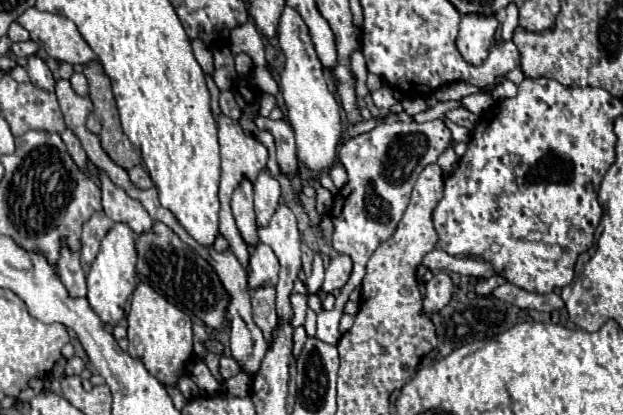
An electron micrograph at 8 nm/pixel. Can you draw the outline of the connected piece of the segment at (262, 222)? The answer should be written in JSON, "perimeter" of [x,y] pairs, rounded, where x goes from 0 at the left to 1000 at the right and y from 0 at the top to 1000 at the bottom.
{"perimeter":[[[421,410],[408,434],[408,511],[414,545],[430,545],[437,516],[443,511],[446,482],[449,482],[446,434],[440,434],[427,410]]]}

